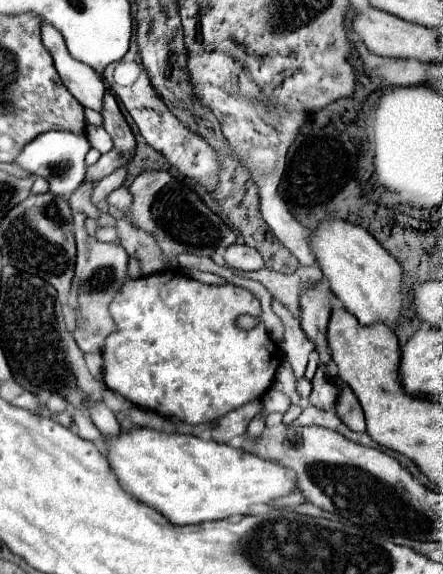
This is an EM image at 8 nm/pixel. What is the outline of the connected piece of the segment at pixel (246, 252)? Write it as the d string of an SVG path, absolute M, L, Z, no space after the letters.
M238 243L230 245L224 259L230 267L242 269L242 271L256 271L264 267L264 259L260 257L260 253L256 253L256 249L248 245L238 245Z

